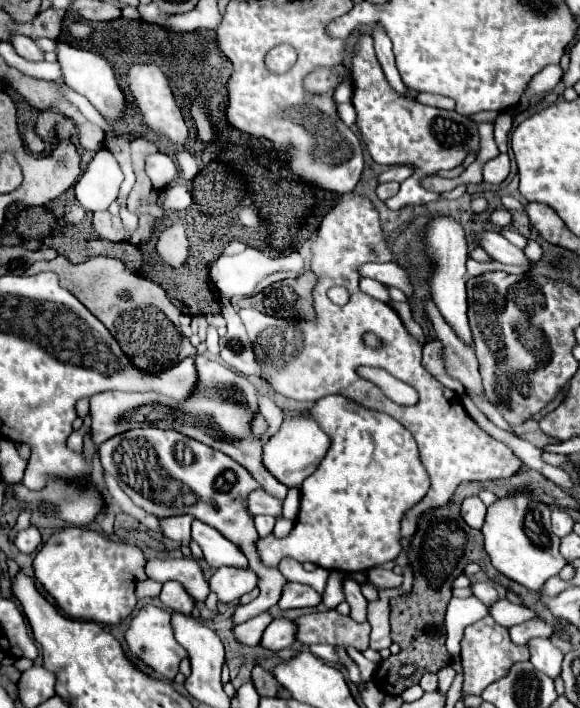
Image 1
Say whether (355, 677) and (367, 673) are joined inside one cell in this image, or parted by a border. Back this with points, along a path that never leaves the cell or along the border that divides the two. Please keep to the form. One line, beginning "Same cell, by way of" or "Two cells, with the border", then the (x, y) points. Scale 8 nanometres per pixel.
Two cells, with the border (346, 649), (347, 654), (349, 654), (349, 656), (355, 661), (355, 664), (357, 664), (359, 670), (361, 671), (361, 676), (366, 681)

